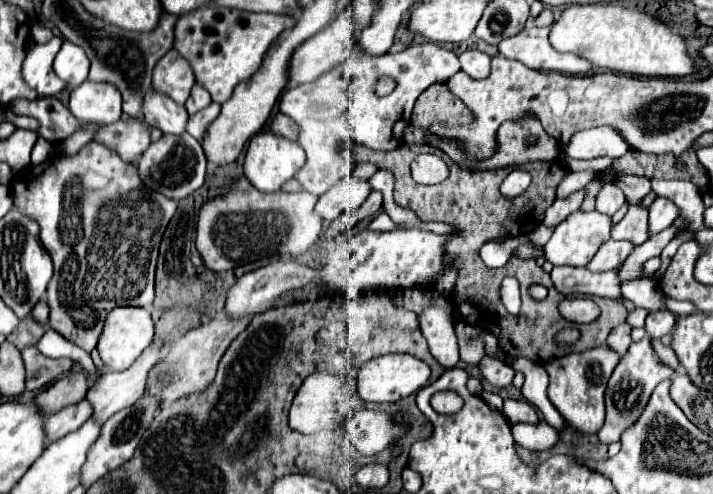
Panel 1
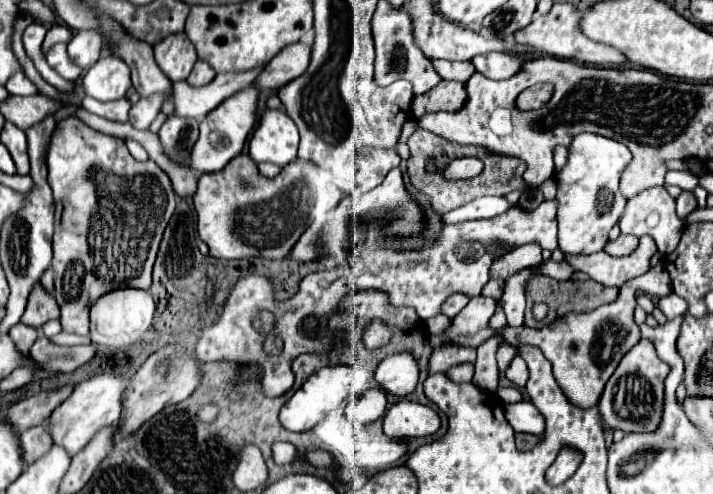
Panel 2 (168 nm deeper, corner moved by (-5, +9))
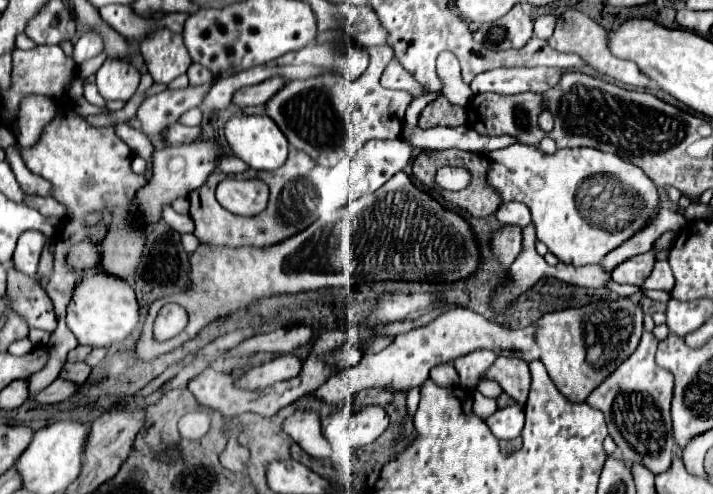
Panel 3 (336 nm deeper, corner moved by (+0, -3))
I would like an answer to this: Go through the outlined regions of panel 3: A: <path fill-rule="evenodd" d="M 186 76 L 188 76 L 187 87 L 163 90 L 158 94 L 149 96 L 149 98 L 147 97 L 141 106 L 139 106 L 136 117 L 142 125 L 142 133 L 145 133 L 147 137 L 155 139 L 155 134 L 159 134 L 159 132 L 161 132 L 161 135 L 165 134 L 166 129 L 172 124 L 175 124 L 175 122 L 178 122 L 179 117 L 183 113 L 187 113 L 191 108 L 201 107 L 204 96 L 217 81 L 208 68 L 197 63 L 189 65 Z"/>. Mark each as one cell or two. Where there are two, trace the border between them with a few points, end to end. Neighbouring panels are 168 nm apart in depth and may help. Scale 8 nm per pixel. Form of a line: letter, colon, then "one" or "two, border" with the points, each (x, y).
A: two, border (214, 79), (199, 84), (188, 83)

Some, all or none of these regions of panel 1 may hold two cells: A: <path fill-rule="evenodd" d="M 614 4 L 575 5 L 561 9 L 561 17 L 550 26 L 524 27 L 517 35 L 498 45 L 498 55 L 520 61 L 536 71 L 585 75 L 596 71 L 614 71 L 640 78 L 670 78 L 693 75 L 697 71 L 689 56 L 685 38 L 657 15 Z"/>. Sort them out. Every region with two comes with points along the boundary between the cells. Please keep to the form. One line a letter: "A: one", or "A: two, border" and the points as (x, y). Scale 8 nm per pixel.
A: two, border (550, 26), (548, 40), (555, 49), (578, 54), (587, 59), (597, 70)

